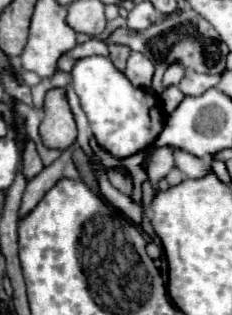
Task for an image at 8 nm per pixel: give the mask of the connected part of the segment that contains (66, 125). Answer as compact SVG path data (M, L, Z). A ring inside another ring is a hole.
M51 89L45 97L45 117L39 125L39 135L49 149L67 149L75 143L77 127L69 103L65 99L65 89Z

